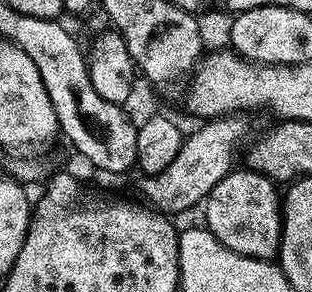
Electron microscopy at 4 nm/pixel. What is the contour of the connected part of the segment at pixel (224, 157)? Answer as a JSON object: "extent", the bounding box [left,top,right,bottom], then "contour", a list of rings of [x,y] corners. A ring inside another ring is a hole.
{"extent":[141,115,249,216],"contour":[[[223,115],[204,121],[195,132],[188,133],[177,157],[164,172],[146,175],[141,190],[148,203],[159,213],[176,216],[199,205],[221,179],[234,169],[235,158],[249,130],[244,115]]]}

